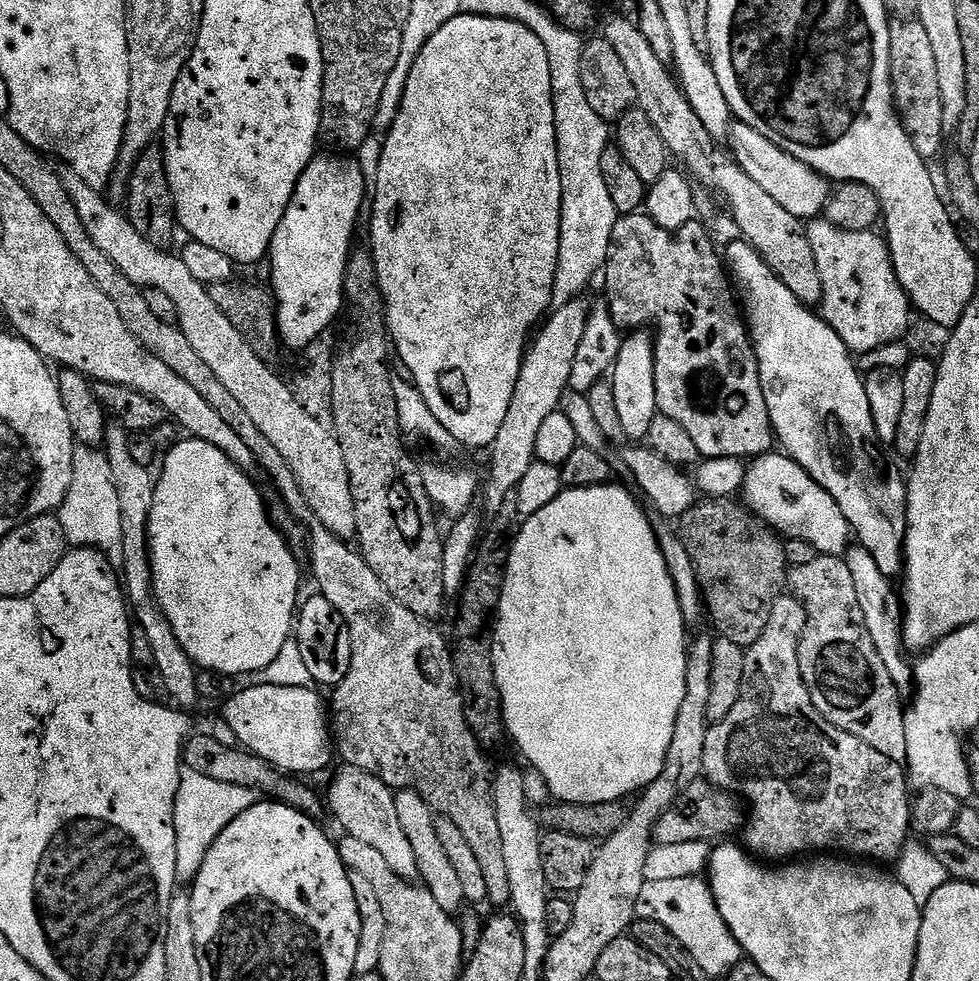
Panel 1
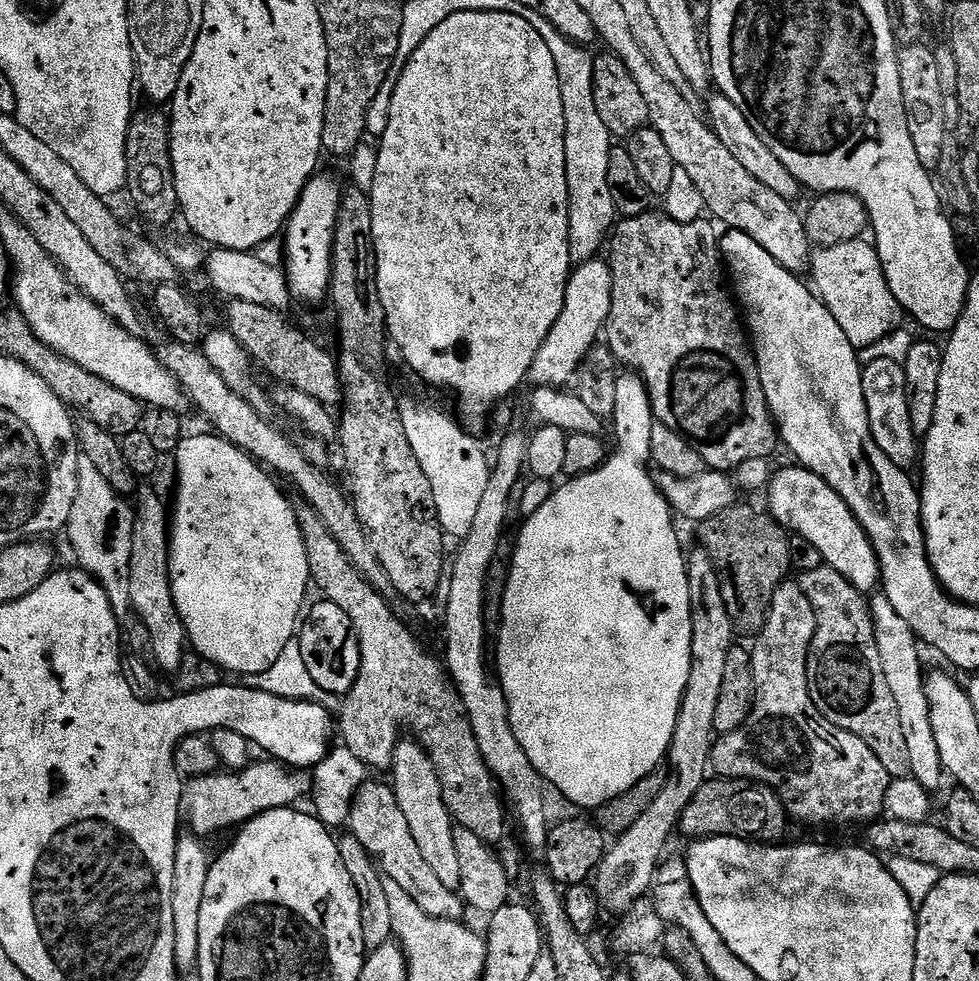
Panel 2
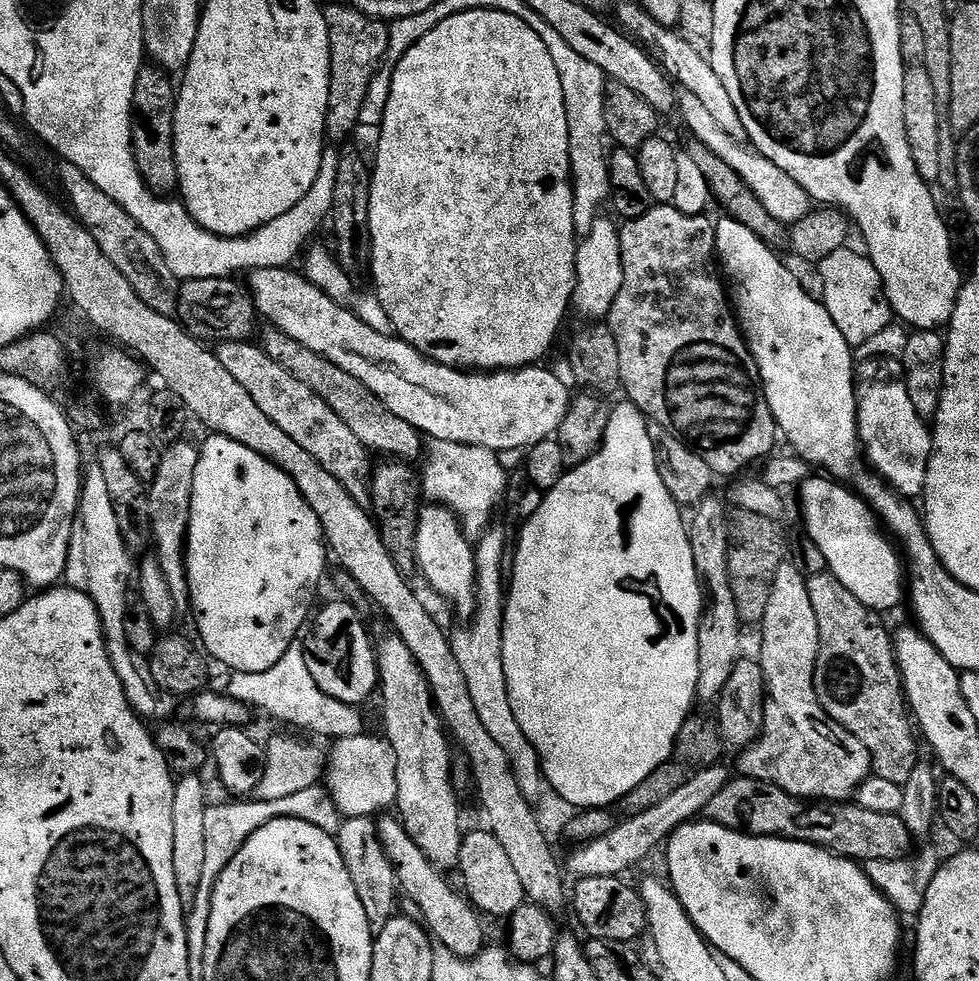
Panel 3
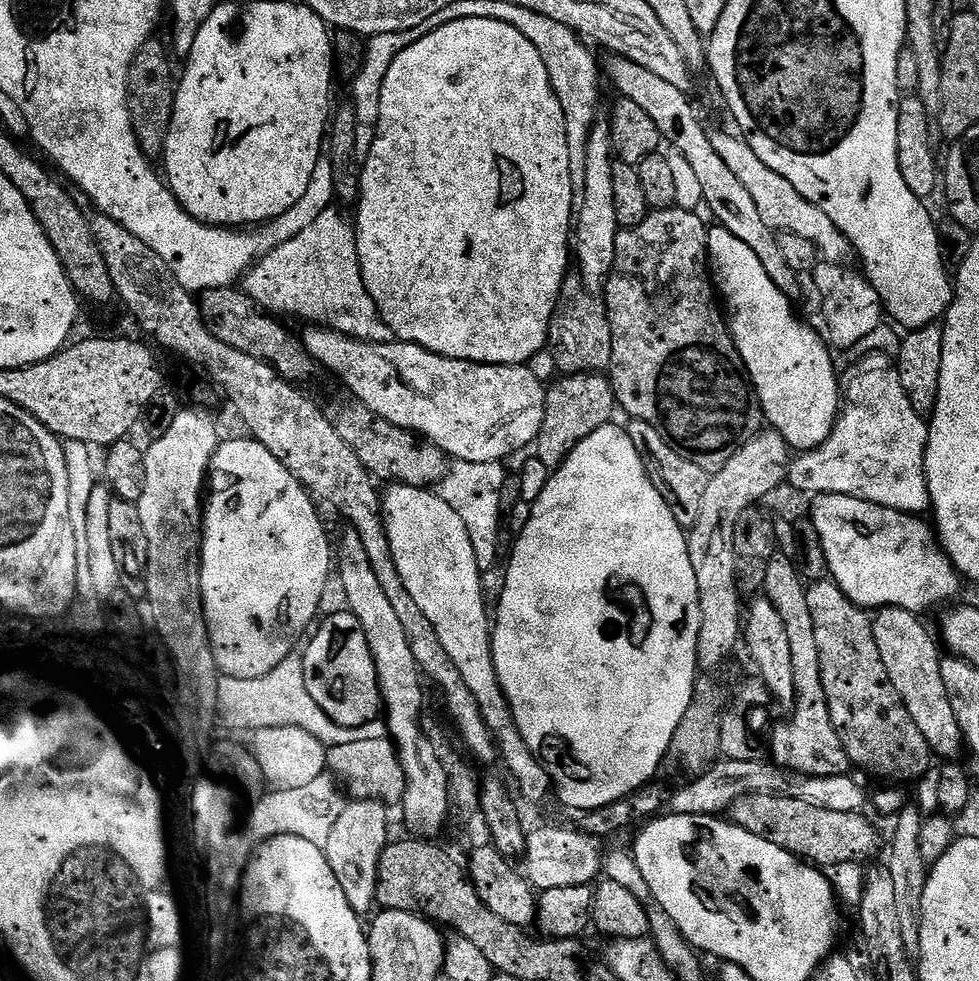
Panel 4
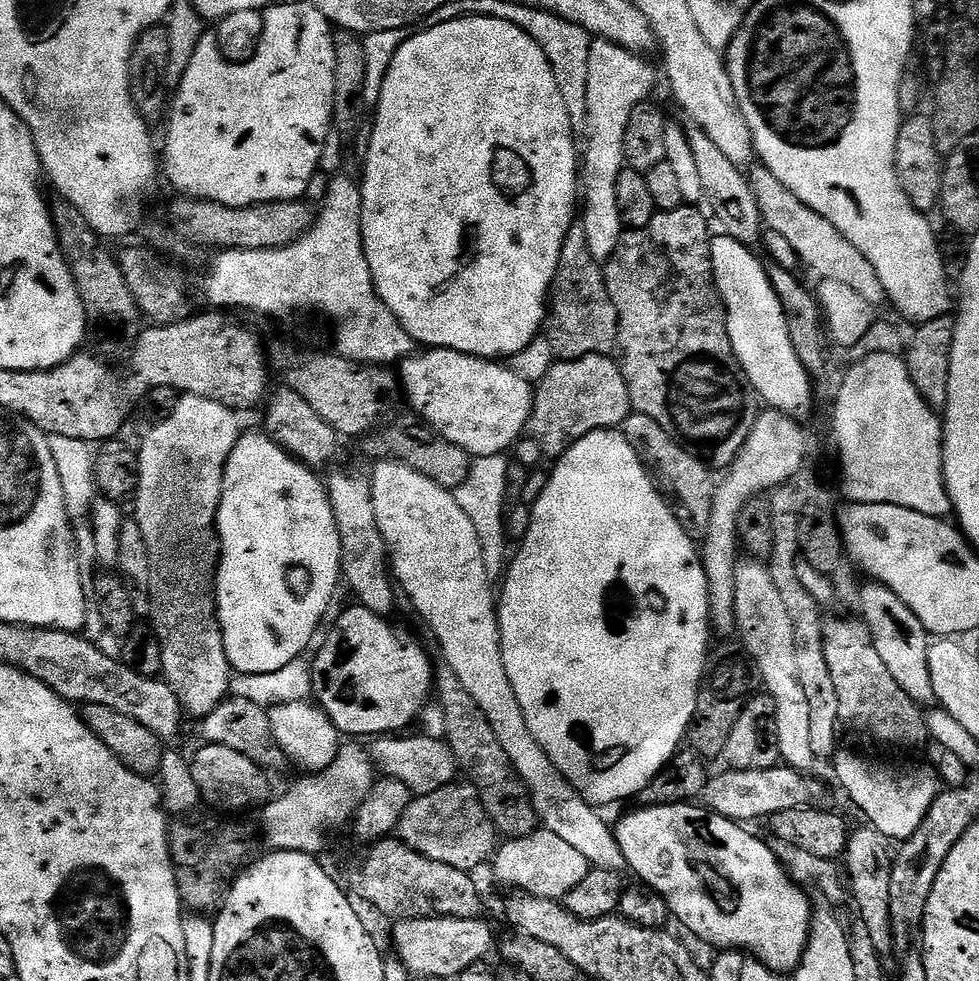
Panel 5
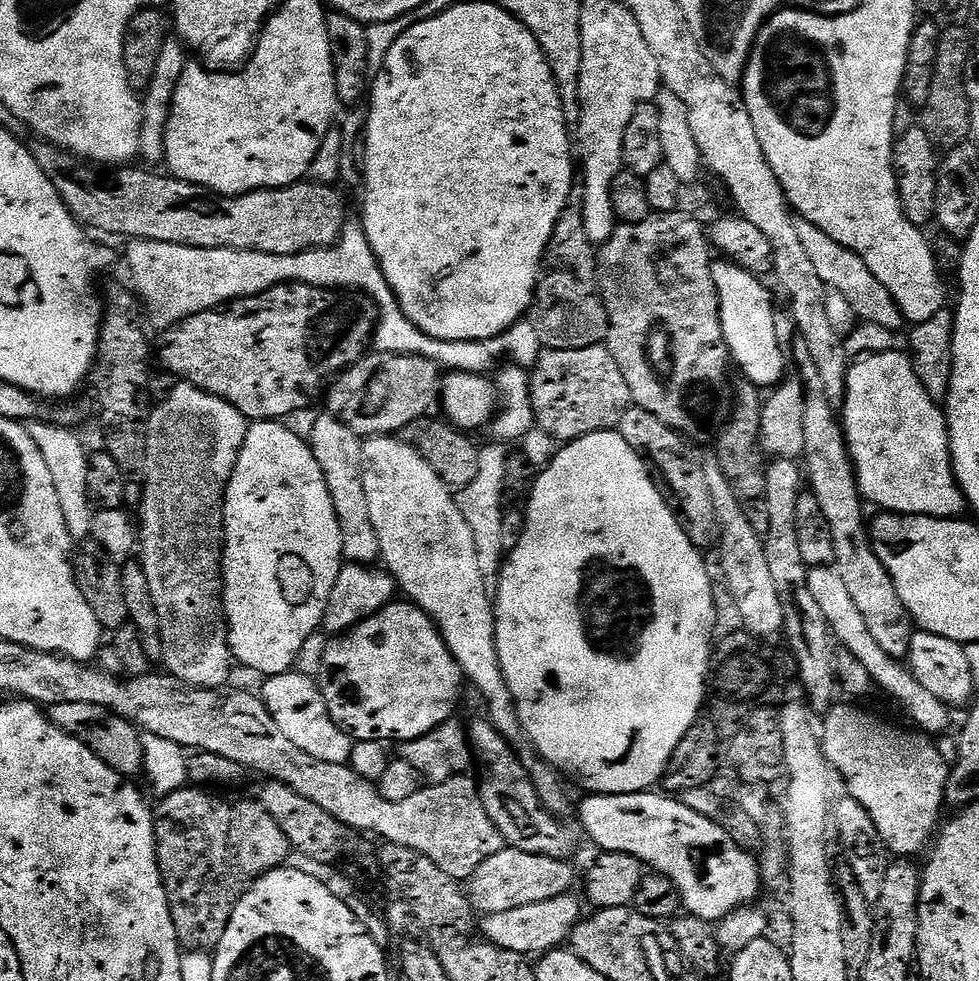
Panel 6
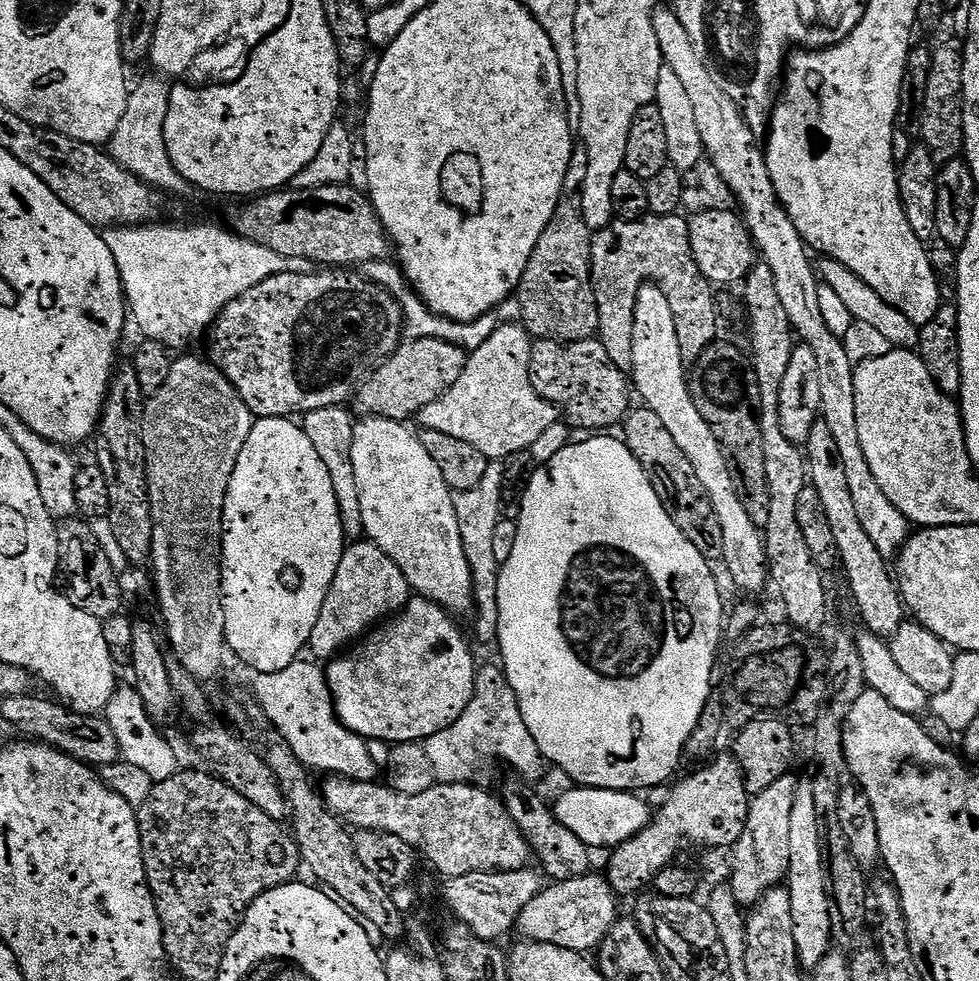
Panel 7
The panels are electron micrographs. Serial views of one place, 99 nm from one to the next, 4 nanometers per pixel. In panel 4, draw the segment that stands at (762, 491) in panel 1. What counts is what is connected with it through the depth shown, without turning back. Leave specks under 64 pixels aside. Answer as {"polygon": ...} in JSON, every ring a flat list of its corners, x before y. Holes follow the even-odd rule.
{"polygon":[[821,492,811,500,810,519,826,550,831,579,858,607,879,610,891,606,924,614,927,608,950,599,962,585,935,527,919,515,846,494]]}

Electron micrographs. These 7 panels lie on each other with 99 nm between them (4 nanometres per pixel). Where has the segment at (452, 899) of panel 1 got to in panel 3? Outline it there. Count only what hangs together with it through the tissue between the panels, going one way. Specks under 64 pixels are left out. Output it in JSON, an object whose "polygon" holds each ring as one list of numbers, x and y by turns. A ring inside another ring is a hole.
{"polygon":[[385,631,381,640,375,641,376,666,378,669,378,696,384,699,384,732,389,747,392,748,397,762,397,800,395,807,400,808,398,819,410,834,412,841,426,854,426,858,441,873,455,869,460,862,460,842,462,833,458,826,462,804,456,801,456,792,452,789,452,758,450,741,436,714,436,706,432,703,432,691,428,689,426,678,414,662,414,654,397,632]]}

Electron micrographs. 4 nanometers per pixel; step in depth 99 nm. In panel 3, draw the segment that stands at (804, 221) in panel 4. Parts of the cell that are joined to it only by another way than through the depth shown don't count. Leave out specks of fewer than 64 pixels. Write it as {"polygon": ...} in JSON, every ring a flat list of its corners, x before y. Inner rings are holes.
{"polygon":[[680,88,676,93,676,103,678,116,684,119,685,126,692,131,692,136,696,139,695,143,701,148,708,148,718,158,722,158,722,162,726,162,726,166,730,166,730,170,734,170,734,174,738,174,738,178,752,191,754,198,758,198,758,202,766,206,766,214,770,214,770,218,785,226,791,226,813,211,812,197,806,194,806,190,802,190,802,186,798,186,798,182,794,182,794,178,790,178,790,174,774,166,774,162,767,160,762,153,751,150,730,138,722,130,722,126,714,122,713,116,704,109,703,103,698,98,694,98,694,94,690,94,690,90]]}

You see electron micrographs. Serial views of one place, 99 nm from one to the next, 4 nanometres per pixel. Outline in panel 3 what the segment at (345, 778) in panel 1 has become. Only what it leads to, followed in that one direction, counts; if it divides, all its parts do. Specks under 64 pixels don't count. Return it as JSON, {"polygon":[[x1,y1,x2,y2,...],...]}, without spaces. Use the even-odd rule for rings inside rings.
{"polygon":[[384,814,379,817,380,840,384,843,384,853,388,855,392,869,396,872,399,891,403,895,405,892,412,899,413,906,420,911,419,919,422,921,423,927,431,933,440,948,445,948,455,956,471,958,479,952,483,952,486,947,484,928,480,925,481,917,476,909,459,891,456,893,444,881,447,879,429,862,426,854,422,854,422,850,418,850,418,846,412,841,404,825,395,815,390,815,392,814]]}

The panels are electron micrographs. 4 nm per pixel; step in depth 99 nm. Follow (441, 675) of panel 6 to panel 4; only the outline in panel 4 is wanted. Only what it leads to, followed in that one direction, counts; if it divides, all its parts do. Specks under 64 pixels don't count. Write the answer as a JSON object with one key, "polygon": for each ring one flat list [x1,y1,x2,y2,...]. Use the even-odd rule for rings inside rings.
{"polygon":[[341,610,326,616,319,621,320,629,318,624,311,633,308,649,302,652,306,690,310,690,310,698,314,698,314,702,318,702,318,706,339,724,348,727,368,724,381,715,382,701,374,658,366,642,366,630,362,630,362,622,358,622,353,612]]}

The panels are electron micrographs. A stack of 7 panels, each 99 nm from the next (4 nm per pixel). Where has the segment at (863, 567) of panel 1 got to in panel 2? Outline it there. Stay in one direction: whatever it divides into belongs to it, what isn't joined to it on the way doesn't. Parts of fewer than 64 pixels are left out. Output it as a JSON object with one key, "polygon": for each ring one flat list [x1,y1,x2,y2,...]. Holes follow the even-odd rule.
{"polygon":[[882,594,873,595,870,600,870,611,878,662,882,662,882,674,886,674,886,686,890,686,890,694,894,694,894,706,898,706,898,722,902,722,902,735,906,737,911,777,927,792,934,792,942,778,944,779,944,771,937,743,934,742,933,727,930,726,928,699,924,690,926,668,920,665,922,645,910,630,910,626,906,626,906,622,894,611,890,598]]}

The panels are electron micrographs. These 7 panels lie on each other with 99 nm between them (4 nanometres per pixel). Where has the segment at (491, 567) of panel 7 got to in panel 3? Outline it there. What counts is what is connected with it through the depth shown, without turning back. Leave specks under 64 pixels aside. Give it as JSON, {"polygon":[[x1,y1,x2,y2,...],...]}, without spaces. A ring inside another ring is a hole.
{"polygon":[[435,441,431,445,433,448,426,452,424,464,424,476,422,472,422,496,425,501,433,505,448,509,460,523,460,529,469,541,475,542,488,531,493,523,492,515,496,512,496,503,504,496,504,487,510,480,509,473,504,472,503,468,498,466,496,453,489,448,474,448,469,444,454,444,452,442]]}

